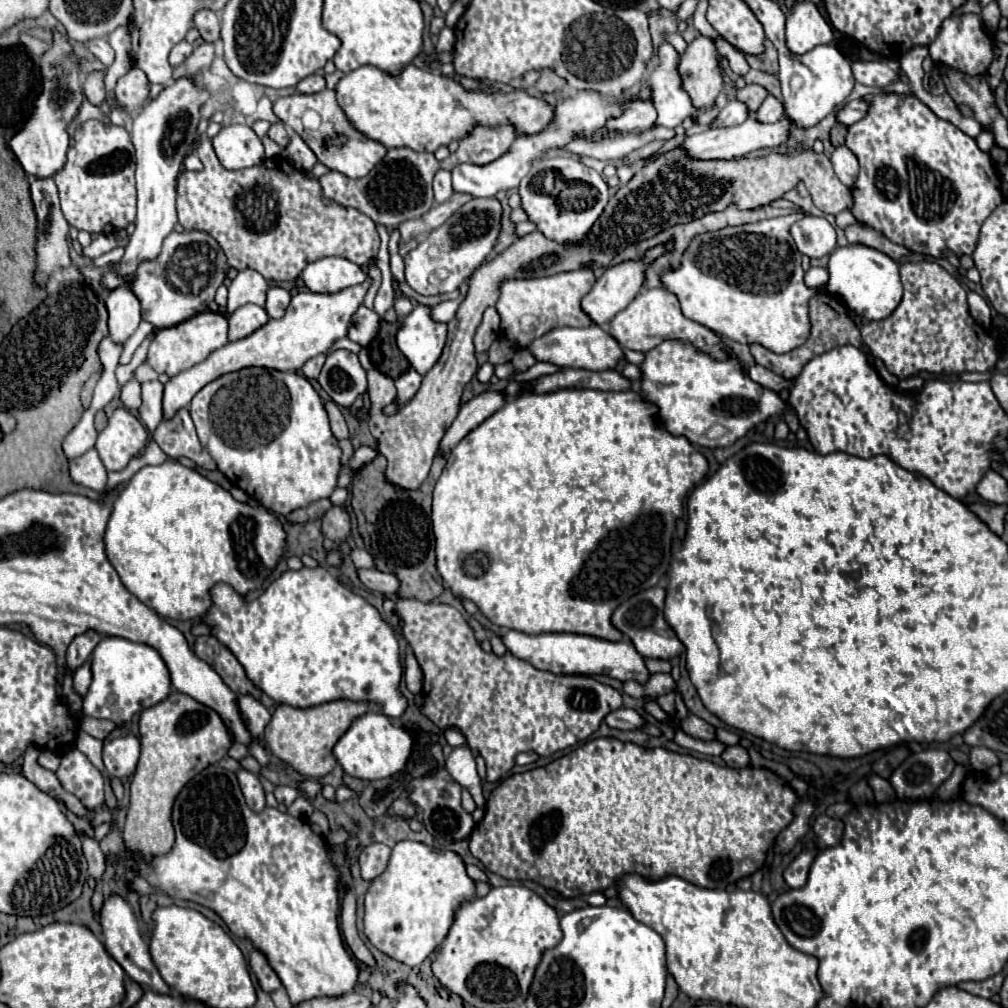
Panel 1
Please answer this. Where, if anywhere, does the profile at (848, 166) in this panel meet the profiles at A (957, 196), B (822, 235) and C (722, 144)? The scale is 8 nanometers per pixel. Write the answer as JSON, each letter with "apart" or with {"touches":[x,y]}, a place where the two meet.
{"A":{"touches":[857,160]},"B":"apart","C":"apart"}

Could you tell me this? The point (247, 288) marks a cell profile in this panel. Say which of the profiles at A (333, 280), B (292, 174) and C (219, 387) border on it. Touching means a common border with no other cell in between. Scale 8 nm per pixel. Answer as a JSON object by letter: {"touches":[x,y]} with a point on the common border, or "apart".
{"A":"apart","B":{"touches":[257,272]},"C":"apart"}

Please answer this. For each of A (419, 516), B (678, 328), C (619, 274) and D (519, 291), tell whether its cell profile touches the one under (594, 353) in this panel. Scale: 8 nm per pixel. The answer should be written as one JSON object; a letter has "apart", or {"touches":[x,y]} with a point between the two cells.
{"A":"apart","B":{"touches":[614,338]},"C":{"touches":[599,325]},"D":{"touches":[557,327]}}

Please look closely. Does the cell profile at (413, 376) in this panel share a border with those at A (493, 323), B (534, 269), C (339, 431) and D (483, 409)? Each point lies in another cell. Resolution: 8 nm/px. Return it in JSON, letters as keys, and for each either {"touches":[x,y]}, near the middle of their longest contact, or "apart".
{"A":"apart","B":{"touches":[416,392]},"C":"apart","D":"apart"}

